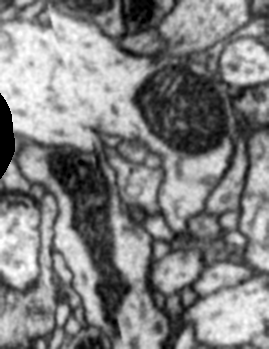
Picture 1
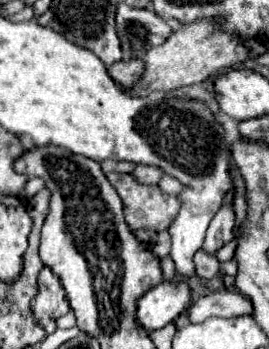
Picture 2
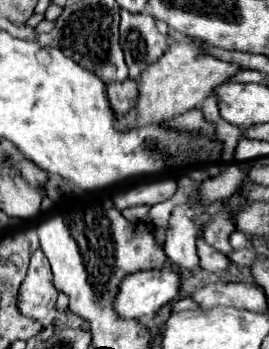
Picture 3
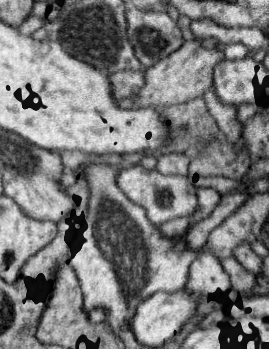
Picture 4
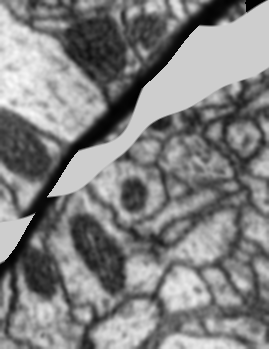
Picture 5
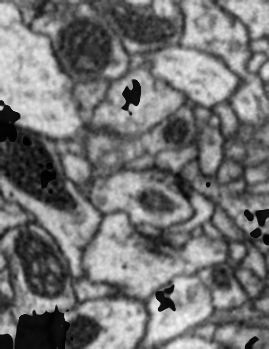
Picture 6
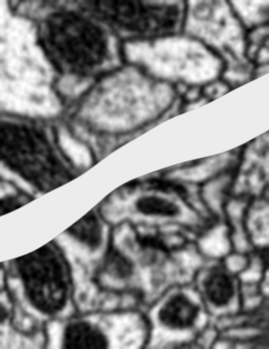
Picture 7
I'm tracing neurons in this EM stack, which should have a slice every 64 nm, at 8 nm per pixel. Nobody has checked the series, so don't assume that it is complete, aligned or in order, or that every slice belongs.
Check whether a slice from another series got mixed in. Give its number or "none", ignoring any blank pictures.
none

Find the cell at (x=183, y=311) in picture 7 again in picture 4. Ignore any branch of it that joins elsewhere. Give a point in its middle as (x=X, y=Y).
(x=207, y=279)

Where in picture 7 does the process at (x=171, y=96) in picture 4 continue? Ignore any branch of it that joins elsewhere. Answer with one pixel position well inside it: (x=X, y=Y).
(x=125, y=100)

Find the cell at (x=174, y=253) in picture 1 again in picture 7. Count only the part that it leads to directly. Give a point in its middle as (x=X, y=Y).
(x=92, y=348)

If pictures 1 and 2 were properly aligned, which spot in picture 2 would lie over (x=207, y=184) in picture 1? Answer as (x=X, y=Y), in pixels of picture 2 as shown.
(x=208, y=214)

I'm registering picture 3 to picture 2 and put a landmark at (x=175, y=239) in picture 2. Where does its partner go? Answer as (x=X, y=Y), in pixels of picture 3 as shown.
(x=165, y=219)

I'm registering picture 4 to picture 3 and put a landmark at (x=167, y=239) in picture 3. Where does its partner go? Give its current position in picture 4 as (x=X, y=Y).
(x=193, y=256)

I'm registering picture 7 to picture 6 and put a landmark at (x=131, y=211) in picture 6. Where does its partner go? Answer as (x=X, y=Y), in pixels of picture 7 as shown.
(x=131, y=215)

